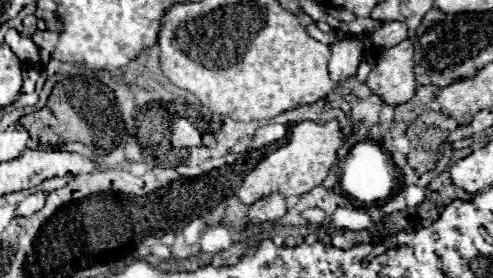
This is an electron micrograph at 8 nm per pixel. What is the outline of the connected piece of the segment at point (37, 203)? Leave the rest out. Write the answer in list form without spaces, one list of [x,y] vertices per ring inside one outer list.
[[[36,191],[36,193],[28,195],[28,197],[18,205],[16,215],[32,215],[32,213],[36,213],[36,211],[44,205],[46,197],[48,197],[46,191]]]

